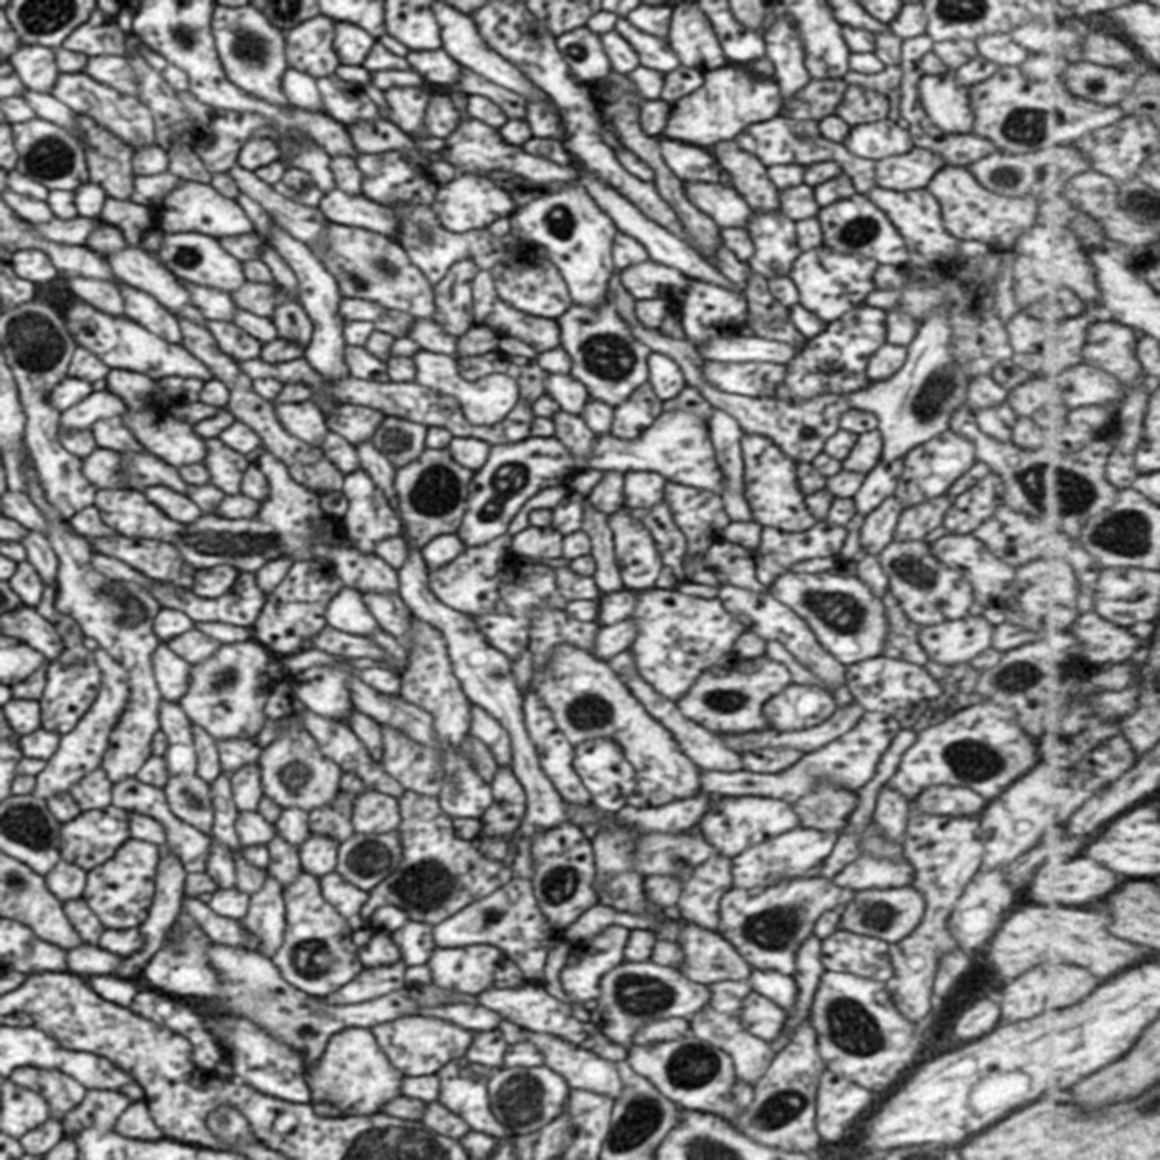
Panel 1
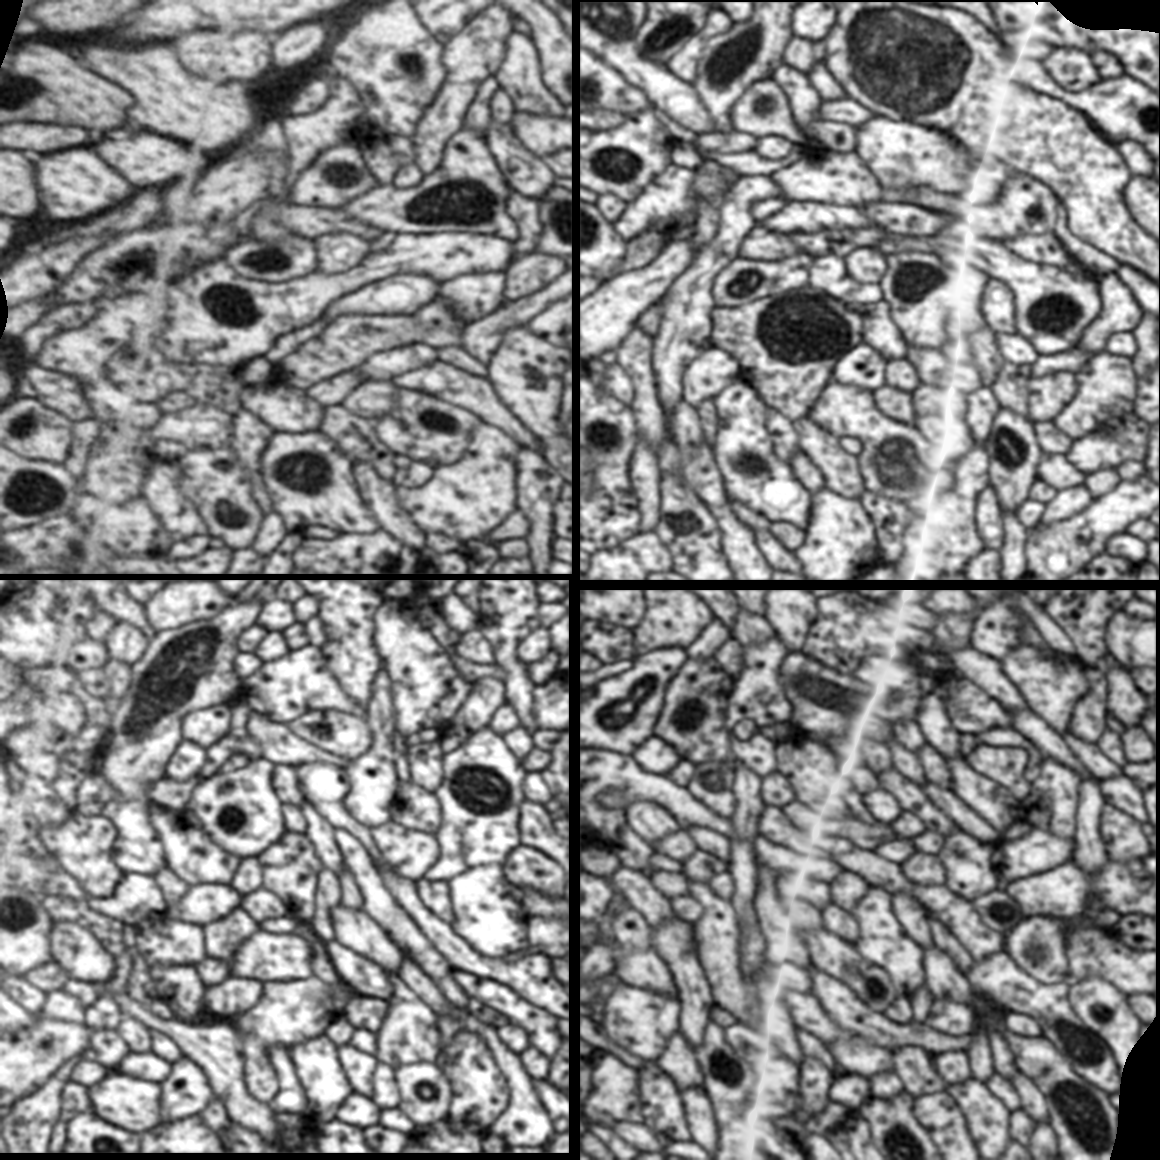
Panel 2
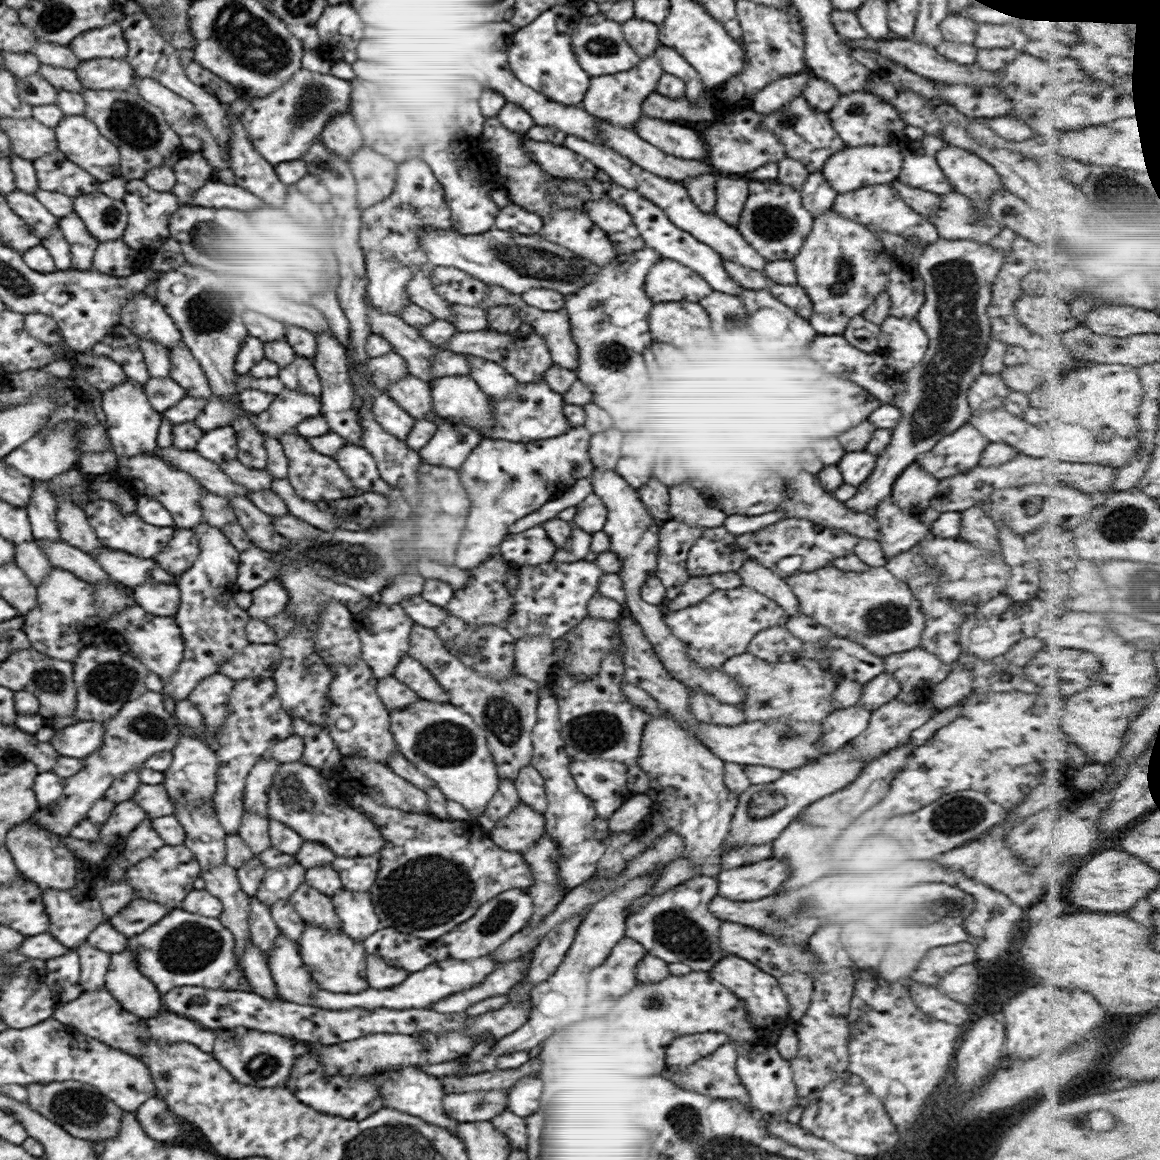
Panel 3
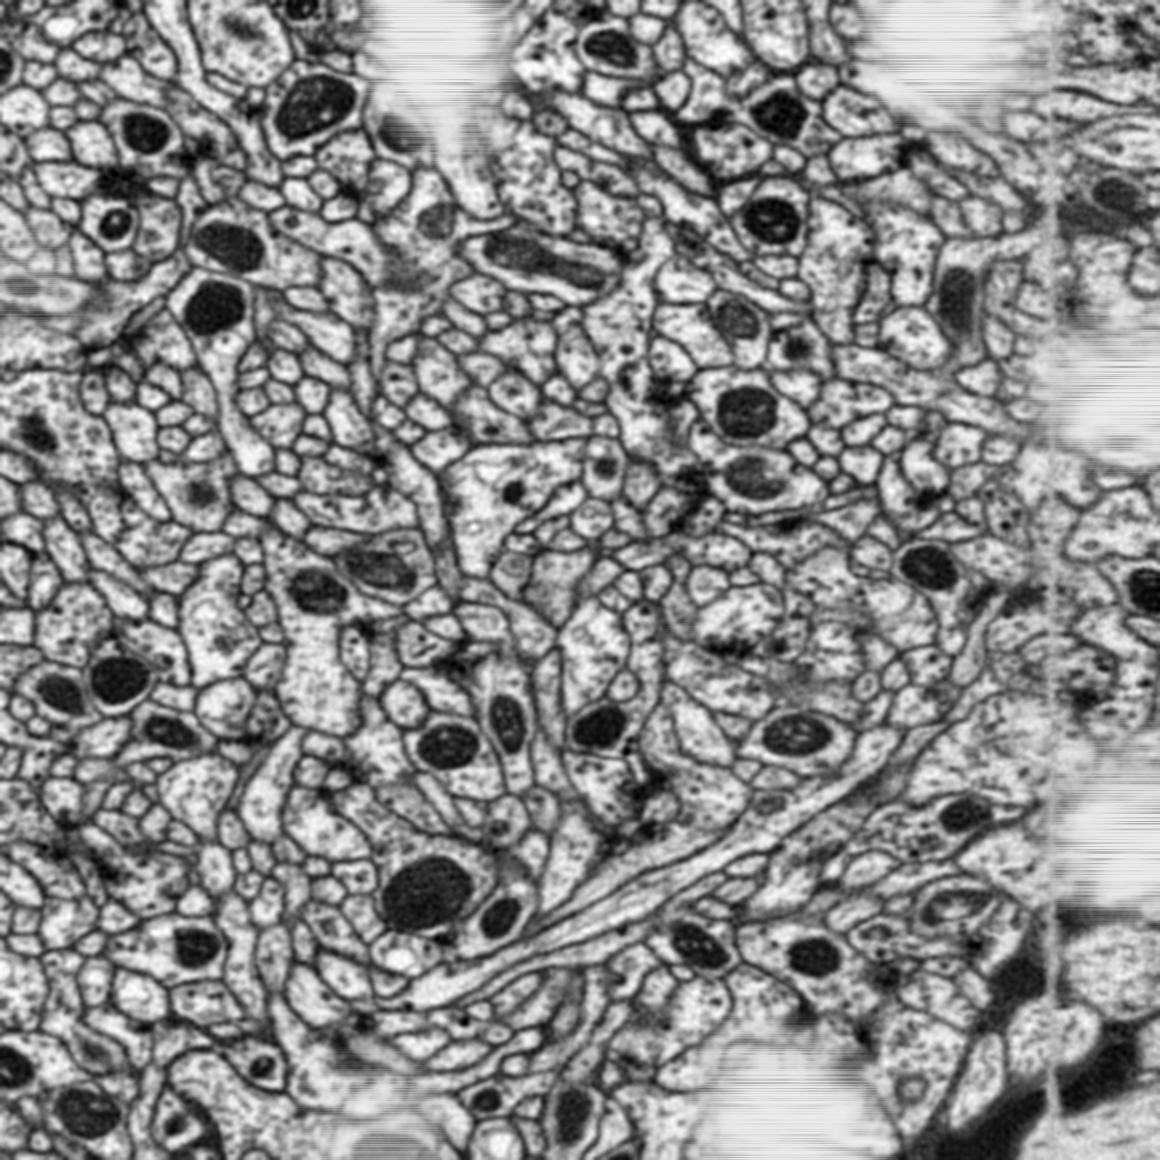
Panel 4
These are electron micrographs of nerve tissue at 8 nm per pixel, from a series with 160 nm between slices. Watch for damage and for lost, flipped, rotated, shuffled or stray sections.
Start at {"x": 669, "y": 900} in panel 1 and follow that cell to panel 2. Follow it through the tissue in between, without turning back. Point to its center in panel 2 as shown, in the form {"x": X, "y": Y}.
{"x": 525, "y": 274}

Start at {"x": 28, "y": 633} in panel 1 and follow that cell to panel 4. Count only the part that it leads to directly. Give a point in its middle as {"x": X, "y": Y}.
{"x": 13, "y": 562}

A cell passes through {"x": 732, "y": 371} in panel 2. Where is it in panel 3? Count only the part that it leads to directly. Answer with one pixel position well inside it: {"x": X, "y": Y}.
{"x": 523, "y": 827}

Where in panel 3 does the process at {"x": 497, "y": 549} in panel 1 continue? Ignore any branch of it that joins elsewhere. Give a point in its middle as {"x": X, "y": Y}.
{"x": 485, "y": 602}

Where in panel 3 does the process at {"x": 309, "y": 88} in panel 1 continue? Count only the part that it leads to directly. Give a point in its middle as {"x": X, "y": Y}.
{"x": 341, "y": 133}

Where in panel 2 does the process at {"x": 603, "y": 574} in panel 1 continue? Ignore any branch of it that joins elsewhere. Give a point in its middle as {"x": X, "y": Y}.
{"x": 538, "y": 483}

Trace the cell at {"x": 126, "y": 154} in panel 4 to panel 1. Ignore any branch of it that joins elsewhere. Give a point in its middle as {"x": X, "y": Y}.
{"x": 130, "y": 120}

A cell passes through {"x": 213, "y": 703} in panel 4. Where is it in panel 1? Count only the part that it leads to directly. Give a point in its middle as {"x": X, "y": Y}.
{"x": 172, "y": 673}

